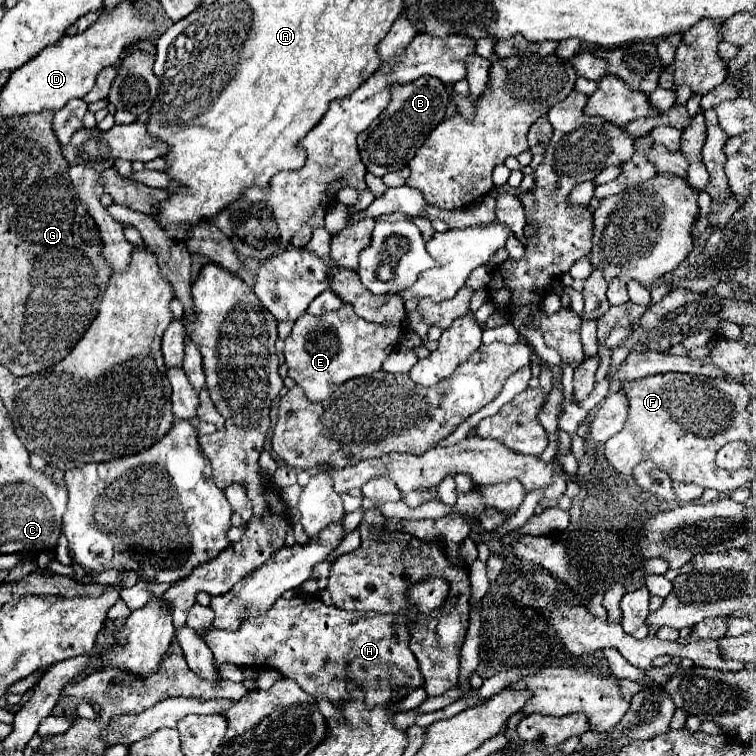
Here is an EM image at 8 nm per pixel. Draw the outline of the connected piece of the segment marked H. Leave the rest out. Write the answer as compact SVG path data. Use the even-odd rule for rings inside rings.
M429 577L409 587L405 595L409 601L407 613L397 611L387 615L375 611L341 611L335 605L325 605L323 601L305 595L291 599L279 597L269 611L249 617L237 633L213 629L203 641L213 651L215 665L227 661L239 667L277 669L283 677L295 679L309 695L325 697L335 707L337 701L349 697L347 681L353 681L355 687L365 689L365 709L373 709L373 705L385 705L385 701L393 697L393 689L405 689L405 693L401 693L403 699L413 689L421 687L423 677L417 659L409 649L409 623L413 623L417 615L429 615L439 609L447 595L449 583L445 583L445 579Z

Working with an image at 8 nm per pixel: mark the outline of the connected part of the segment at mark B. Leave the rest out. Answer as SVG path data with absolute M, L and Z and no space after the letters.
M419 77L417 81L393 87L387 109L381 111L381 115L357 139L361 161L365 163L367 171L383 177L385 173L403 169L407 161L415 157L429 133L445 119L447 101L445 85L437 77Z

